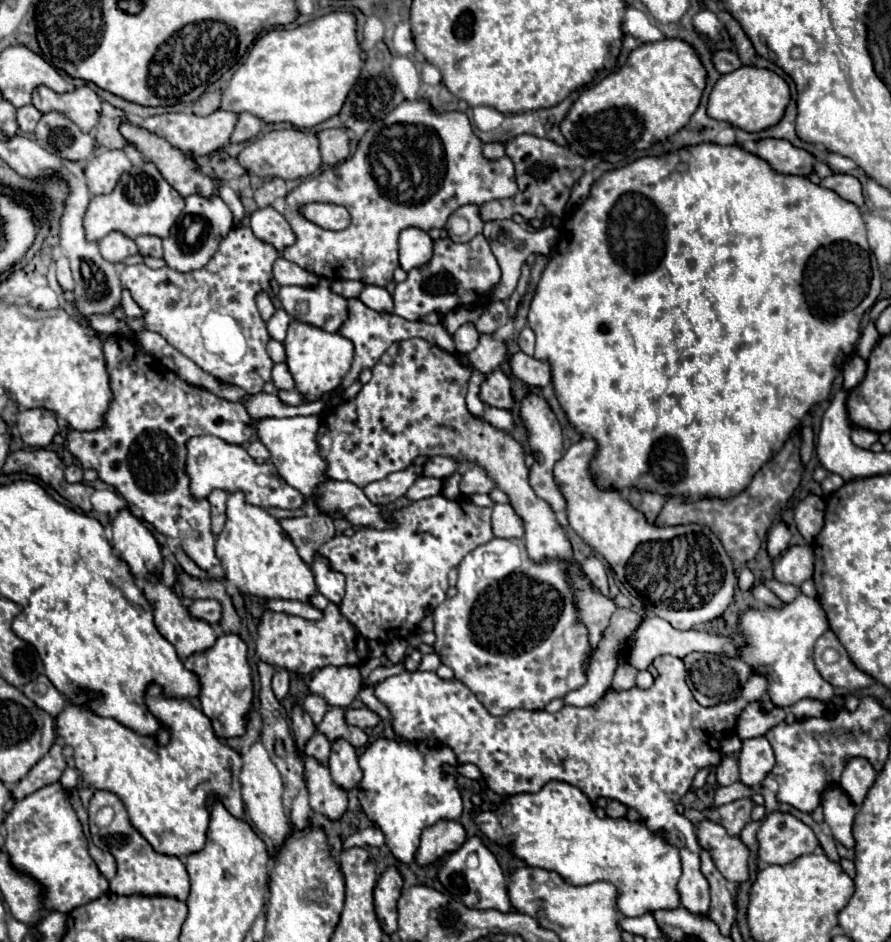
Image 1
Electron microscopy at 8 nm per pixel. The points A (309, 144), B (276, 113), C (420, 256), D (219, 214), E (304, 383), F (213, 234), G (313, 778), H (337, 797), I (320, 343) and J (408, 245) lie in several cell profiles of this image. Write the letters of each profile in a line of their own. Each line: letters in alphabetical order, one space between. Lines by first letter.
A
B
C J
D F
E I
G H

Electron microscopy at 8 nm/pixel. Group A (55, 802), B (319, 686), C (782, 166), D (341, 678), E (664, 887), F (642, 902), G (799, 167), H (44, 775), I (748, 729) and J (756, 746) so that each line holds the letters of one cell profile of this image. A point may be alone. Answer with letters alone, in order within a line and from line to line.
A
B D
C G
E F
H
I
J

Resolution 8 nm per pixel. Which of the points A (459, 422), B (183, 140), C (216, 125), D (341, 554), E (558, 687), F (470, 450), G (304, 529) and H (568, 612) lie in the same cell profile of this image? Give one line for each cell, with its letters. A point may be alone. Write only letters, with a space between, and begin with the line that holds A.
A F
B C
D
E H
G

